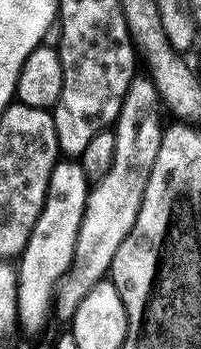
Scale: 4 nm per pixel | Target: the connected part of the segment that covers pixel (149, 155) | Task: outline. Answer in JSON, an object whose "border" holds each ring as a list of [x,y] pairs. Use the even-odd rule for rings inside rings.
{"border":[[[129,130],[129,144],[115,144],[117,164],[112,164],[113,172],[109,178],[98,179],[90,187],[87,195],[87,207],[81,220],[81,228],[77,232],[75,255],[71,267],[55,288],[53,297],[53,318],[63,324],[70,323],[77,312],[81,300],[89,296],[89,292],[108,277],[113,256],[117,256],[117,248],[121,248],[121,240],[129,236],[133,224],[137,220],[137,212],[141,208],[143,193],[149,180],[149,172],[153,168],[153,160],[157,160],[159,145],[164,130]],[[117,172],[115,182],[111,180]],[[113,182],[113,188],[107,186]]]}

